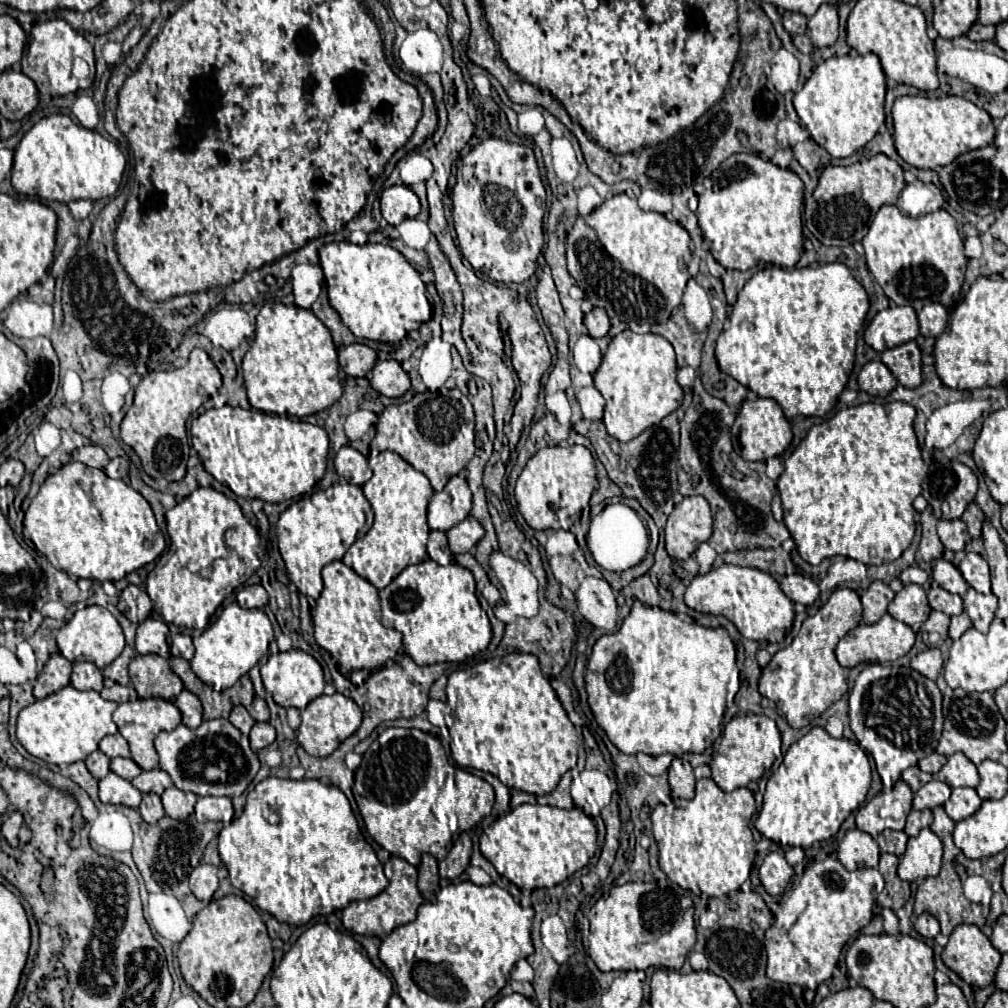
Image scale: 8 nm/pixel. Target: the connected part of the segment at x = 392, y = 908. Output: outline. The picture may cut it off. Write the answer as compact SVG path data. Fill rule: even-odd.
M391 856L385 862L385 876L389 878L389 886L381 894L369 898L369 900L355 900L343 910L343 926L349 932L383 938L383 936L391 934L393 928L415 920L417 908L423 902L423 898L419 894L419 888L417 888L417 868L411 866L403 858Z

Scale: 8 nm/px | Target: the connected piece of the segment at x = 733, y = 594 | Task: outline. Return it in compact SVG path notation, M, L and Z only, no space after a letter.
M723 564L703 576L695 576L687 586L685 604L697 612L721 614L729 618L745 638L757 642L783 642L795 616L793 602L783 594L771 574L735 564Z

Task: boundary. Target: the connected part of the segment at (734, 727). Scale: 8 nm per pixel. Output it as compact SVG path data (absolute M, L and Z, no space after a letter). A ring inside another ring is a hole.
M739 714L723 730L721 746L709 764L713 772L711 778L723 792L731 792L747 786L749 782L757 782L763 772L773 766L777 758L775 754L781 754L781 734L775 726L775 720L767 718L765 714Z

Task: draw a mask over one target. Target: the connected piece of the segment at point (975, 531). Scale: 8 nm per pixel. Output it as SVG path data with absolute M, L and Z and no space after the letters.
M971 502L967 506L967 510L963 512L961 520L967 524L967 530L971 534L971 538L981 538L981 524L985 520L985 514L981 512L981 508L977 506L977 502Z

